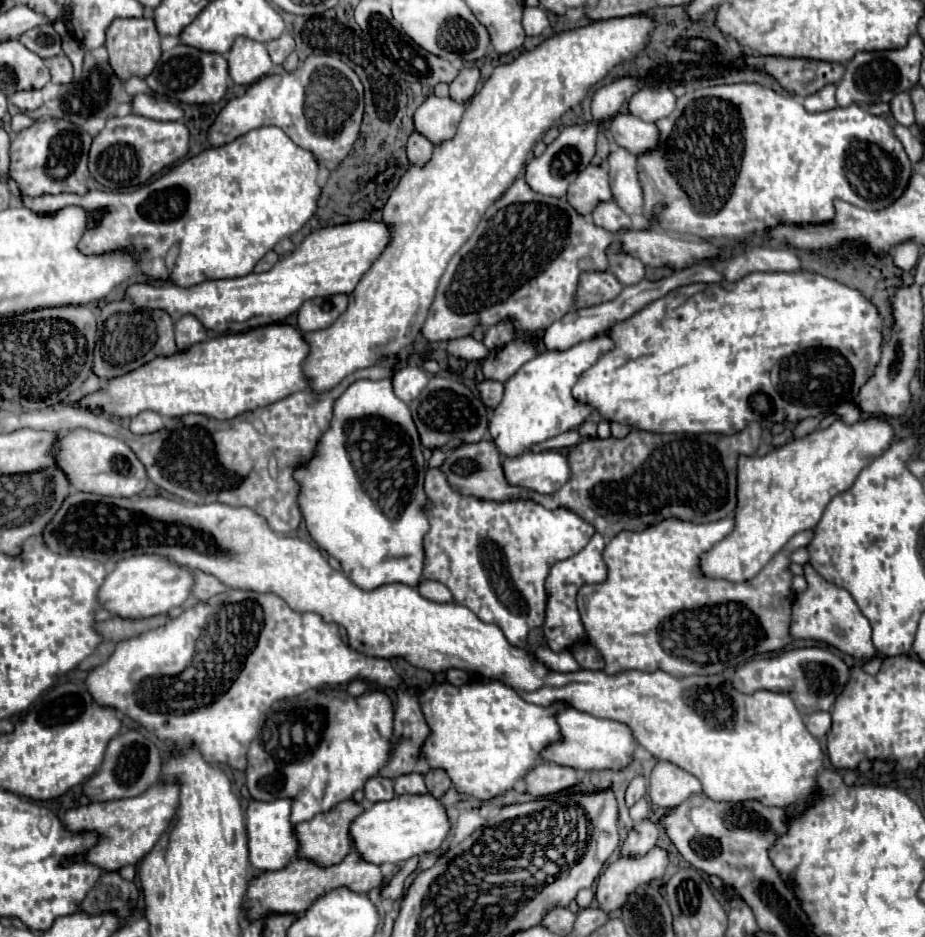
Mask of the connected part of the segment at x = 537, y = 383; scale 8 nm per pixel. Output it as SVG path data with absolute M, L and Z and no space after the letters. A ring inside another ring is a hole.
M596 334L594 338L580 342L564 352L540 352L528 360L506 384L504 398L494 408L488 424L492 442L498 446L500 454L514 458L514 454L530 452L534 444L554 438L562 432L578 428L592 412L590 406L580 404L572 398L572 386L584 370L588 370L602 352L610 350L614 342L606 334Z

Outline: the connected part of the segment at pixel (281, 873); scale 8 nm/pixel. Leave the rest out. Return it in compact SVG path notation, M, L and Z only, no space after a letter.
M356 852L348 854L340 864L330 868L318 868L314 862L294 858L294 862L290 862L290 866L284 866L282 870L262 872L248 880L244 912L250 920L256 920L260 918L260 904L262 904L262 918L264 918L264 912L266 914L302 914L318 896L324 896L338 886L350 886L350 890L358 890L360 894L366 894L368 890L380 886L380 882L382 882L380 868L376 864L364 862Z

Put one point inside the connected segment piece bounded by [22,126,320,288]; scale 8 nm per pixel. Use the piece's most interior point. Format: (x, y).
(224, 209)

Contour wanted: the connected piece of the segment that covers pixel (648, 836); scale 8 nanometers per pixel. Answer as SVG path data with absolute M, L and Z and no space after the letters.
M650 820L636 822L622 844L620 856L622 858L640 858L642 854L646 854L648 850L652 850L656 846L658 832L660 832L660 828Z

